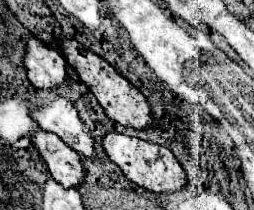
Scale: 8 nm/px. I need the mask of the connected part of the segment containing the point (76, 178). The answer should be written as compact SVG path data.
M37 129L31 135L31 143L39 151L51 177L57 183L61 183L63 187L75 187L81 183L85 173L81 167L81 159L67 143L63 143L57 135L43 129Z

